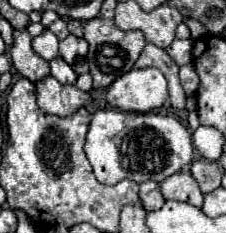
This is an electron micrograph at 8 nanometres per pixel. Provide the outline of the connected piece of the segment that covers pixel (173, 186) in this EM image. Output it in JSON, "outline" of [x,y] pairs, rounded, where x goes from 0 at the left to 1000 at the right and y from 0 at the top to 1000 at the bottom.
{"outline":[[[801,725],[801,734],[765,742],[757,760],[739,760],[712,785],[712,820],[721,820],[730,854],[819,863],[819,871],[845,871],[863,888],[898,880],[898,828],[881,811],[872,768],[845,751],[836,725]]]}

